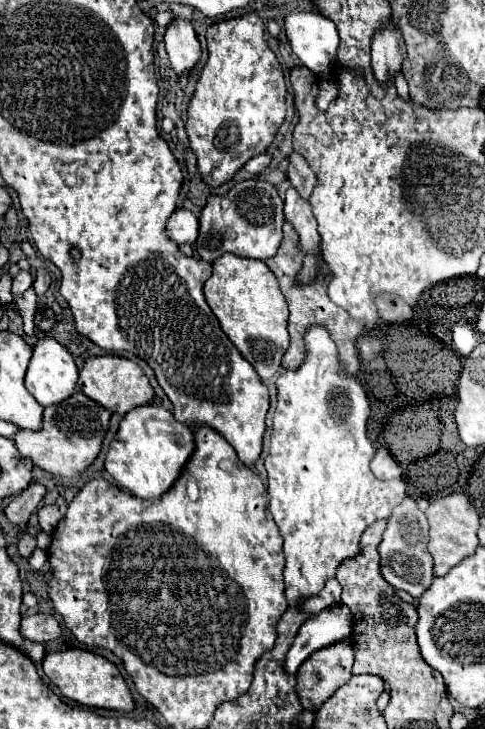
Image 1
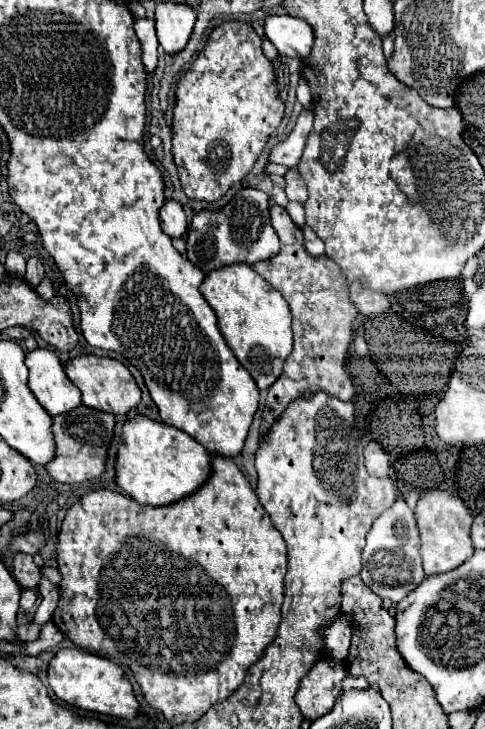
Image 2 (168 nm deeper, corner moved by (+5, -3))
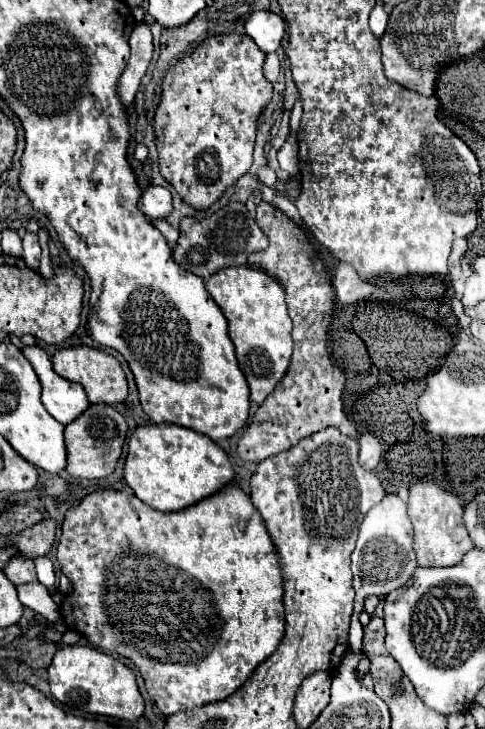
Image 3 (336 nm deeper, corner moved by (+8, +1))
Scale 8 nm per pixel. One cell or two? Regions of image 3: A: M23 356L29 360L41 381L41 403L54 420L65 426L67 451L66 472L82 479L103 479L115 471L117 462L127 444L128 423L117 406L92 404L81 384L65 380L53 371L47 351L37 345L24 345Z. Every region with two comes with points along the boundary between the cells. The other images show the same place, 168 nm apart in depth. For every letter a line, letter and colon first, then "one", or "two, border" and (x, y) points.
A: two, border (92, 405), (78, 416), (66, 427)

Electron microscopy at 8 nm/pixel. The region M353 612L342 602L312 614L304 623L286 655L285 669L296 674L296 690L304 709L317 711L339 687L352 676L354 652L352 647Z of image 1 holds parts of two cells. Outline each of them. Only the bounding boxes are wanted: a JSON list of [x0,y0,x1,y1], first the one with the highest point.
[[285,602,353,674],[296,638,354,711]]

